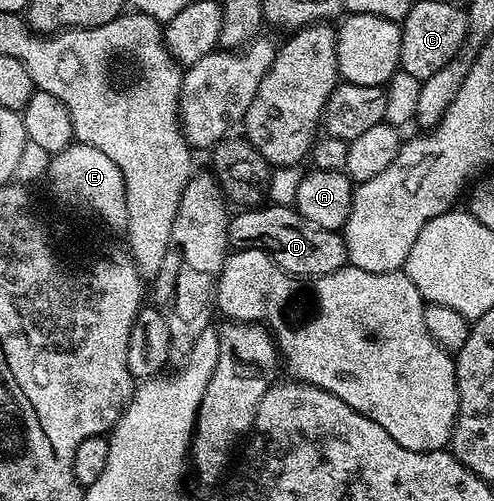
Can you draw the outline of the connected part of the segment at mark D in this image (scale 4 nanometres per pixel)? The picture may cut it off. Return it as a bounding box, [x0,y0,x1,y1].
[227,204,348,278]

